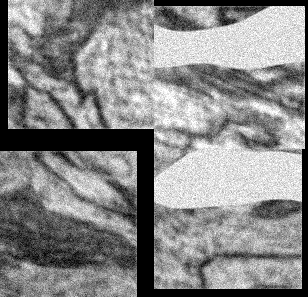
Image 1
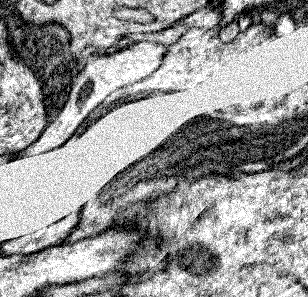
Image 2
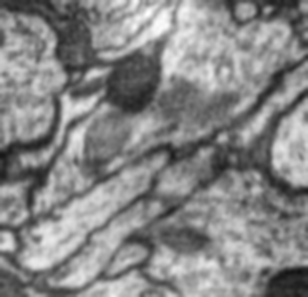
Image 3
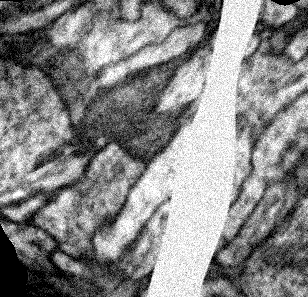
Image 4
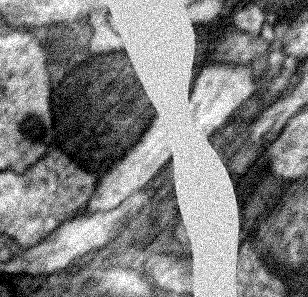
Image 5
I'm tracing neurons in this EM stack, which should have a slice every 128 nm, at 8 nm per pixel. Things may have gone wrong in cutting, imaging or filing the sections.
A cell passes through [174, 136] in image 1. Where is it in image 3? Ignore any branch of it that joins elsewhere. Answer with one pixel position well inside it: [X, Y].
[134, 252]

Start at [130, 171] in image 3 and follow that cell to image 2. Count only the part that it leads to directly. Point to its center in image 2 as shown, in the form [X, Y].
[16, 277]

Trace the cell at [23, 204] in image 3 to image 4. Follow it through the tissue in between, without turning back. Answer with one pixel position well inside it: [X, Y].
[25, 243]

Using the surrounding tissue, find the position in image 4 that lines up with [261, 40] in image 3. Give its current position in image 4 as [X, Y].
[271, 59]

